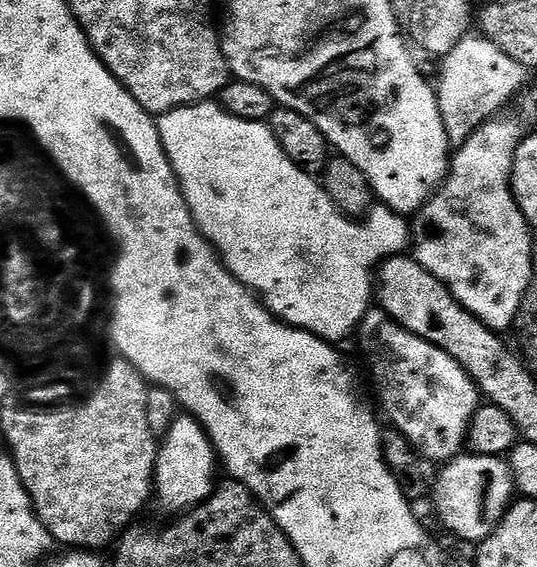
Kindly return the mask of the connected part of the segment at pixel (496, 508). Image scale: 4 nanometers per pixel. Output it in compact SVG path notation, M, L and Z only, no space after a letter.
M474 453L460 454L442 464L433 490L440 521L457 538L468 539L472 545L491 537L491 532L507 518L507 510L517 495L515 477L506 458Z

